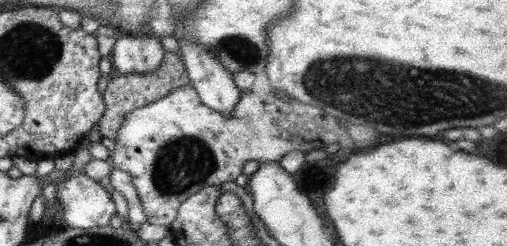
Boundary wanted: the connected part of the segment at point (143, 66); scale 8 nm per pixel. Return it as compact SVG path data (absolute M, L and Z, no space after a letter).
M118 33L111 43L111 62L114 74L146 75L156 71L165 51L160 38L149 35L132 36Z

